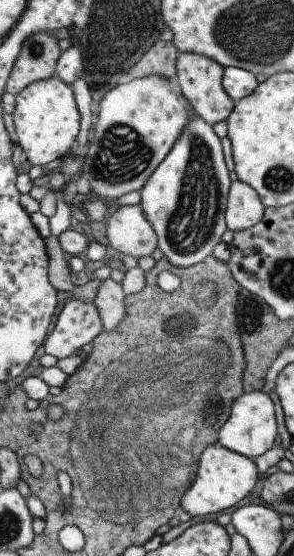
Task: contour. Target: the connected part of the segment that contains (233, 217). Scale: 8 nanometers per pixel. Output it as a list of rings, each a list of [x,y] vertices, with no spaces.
[[[239,180],[233,181],[225,213],[228,228],[236,232],[253,226],[261,220],[264,207],[250,186]]]

